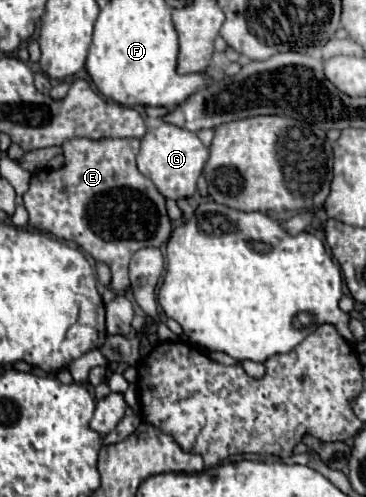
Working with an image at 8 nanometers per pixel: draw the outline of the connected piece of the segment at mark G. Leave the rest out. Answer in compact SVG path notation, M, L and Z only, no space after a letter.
M162 122L160 126L150 128L142 138L138 154L138 170L154 182L154 186L160 190L164 198L180 200L196 194L196 182L206 160L208 148L200 142L200 138L194 132Z

